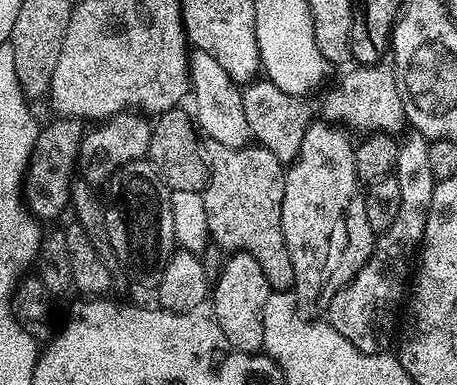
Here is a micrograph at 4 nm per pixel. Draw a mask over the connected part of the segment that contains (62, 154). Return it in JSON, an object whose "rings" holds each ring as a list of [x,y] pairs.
{"rings":[[[52,118],[48,127],[40,130],[31,150],[25,176],[25,202],[27,210],[40,221],[55,219],[71,202],[71,185],[77,175],[79,142],[83,139],[84,124],[78,118]]]}

